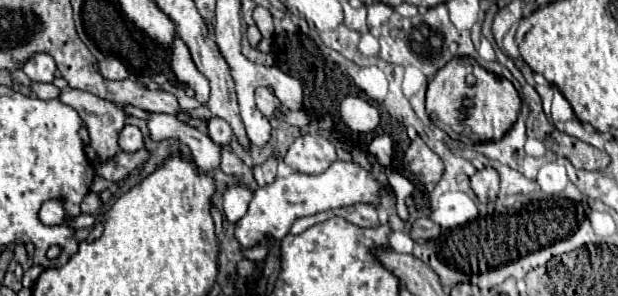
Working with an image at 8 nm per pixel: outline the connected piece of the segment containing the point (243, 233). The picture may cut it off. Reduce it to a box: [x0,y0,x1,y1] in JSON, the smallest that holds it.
[235,161,381,247]

